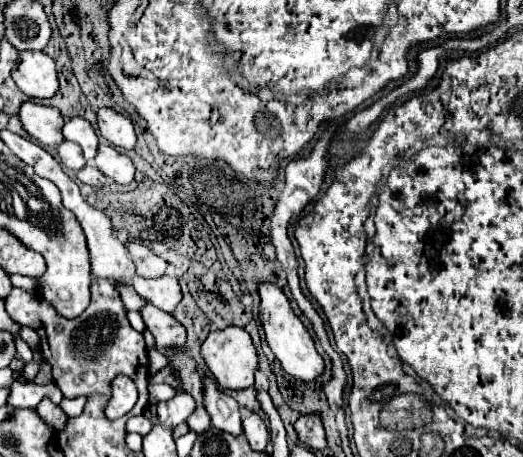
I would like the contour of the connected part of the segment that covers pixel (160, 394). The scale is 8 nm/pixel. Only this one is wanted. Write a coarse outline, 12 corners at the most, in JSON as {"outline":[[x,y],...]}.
{"outline":[[167,383],[149,385],[149,397],[153,403],[169,401],[175,389]]}

